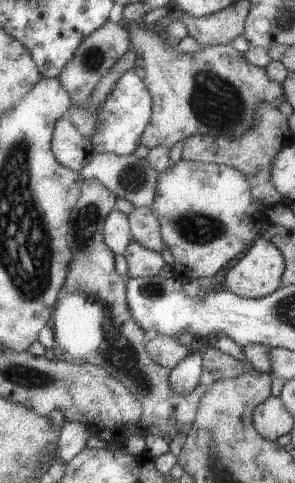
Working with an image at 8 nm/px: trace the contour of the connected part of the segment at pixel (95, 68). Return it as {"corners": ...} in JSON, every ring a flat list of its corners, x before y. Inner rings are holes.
{"corners":[[105,22,101,27,97,27,93,32,90,32,85,39,82,40,77,51,74,52,73,58,67,64,67,68,63,70,56,78,70,93,71,104,67,110,69,120,77,127,77,130,90,140,93,134,94,126,96,125,96,107,94,112,85,112,85,99,89,96,93,86,99,79,113,66,116,60,130,48,130,37,128,30,118,24]]}

